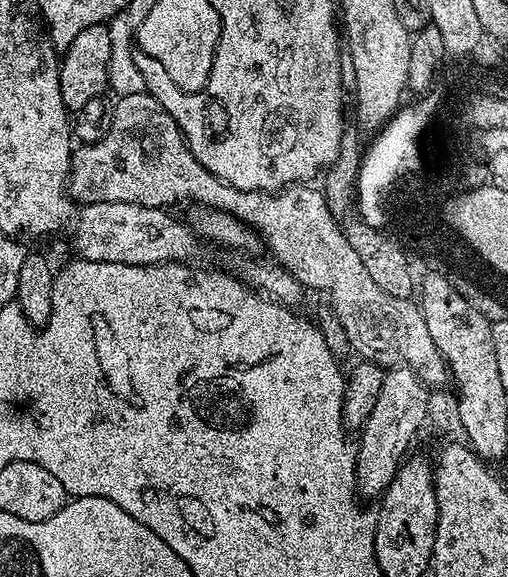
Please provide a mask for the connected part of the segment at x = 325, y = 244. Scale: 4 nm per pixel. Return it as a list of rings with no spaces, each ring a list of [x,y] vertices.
[[[145,91],[138,95],[126,95],[119,98],[115,102],[112,110],[112,122],[110,123],[110,129],[107,131],[104,138],[94,142],[93,145],[81,144],[79,148],[72,154],[72,166],[68,172],[68,195],[72,198],[73,202],[83,203],[84,205],[93,205],[94,203],[138,203],[142,207],[150,207],[151,209],[162,209],[165,207],[173,207],[172,205],[180,205],[183,201],[188,201],[192,205],[204,205],[207,209],[221,209],[226,211],[230,215],[237,217],[239,221],[244,222],[245,225],[250,226],[252,230],[256,232],[256,236],[260,238],[263,248],[269,249],[272,252],[271,260],[275,262],[279,268],[289,273],[295,281],[299,281],[301,286],[307,287],[308,285],[312,289],[317,289],[320,295],[323,295],[327,302],[332,305],[334,315],[338,317],[342,328],[346,331],[346,339],[348,340],[348,348],[357,358],[372,361],[376,365],[382,365],[385,367],[403,367],[406,369],[413,369],[418,375],[418,379],[424,382],[429,387],[435,387],[435,385],[448,385],[450,381],[450,374],[448,367],[445,365],[442,355],[438,351],[438,347],[434,347],[434,339],[430,339],[430,331],[426,331],[426,319],[422,315],[420,307],[413,304],[404,304],[398,299],[392,299],[388,297],[387,291],[382,291],[382,287],[378,287],[378,283],[374,283],[374,278],[371,277],[370,271],[366,271],[366,263],[363,256],[361,256],[359,248],[355,244],[352,245],[348,242],[348,237],[343,233],[344,229],[341,224],[338,223],[330,213],[330,207],[327,206],[327,201],[324,198],[321,190],[314,187],[309,187],[304,183],[293,183],[283,189],[278,189],[274,193],[259,193],[258,191],[242,191],[238,187],[230,187],[225,181],[219,181],[214,175],[210,175],[210,171],[206,171],[206,167],[202,167],[202,163],[198,163],[198,159],[194,159],[192,154],[193,146],[184,142],[183,128],[177,123],[173,114],[166,112],[164,105],[158,103],[158,99],[154,99],[152,94]]]

